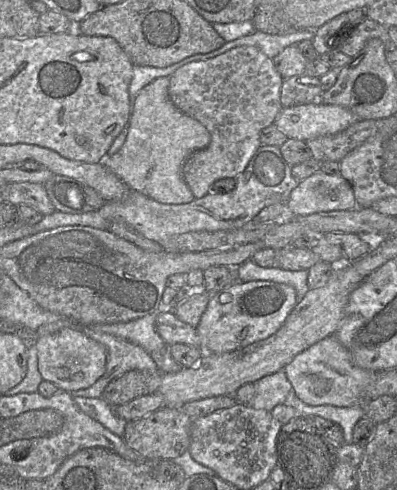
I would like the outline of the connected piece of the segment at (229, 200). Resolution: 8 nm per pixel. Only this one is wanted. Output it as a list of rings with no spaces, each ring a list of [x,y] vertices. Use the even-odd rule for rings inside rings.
[[[261,145],[249,161],[247,167],[235,177],[235,188],[224,194],[209,191],[201,198],[190,203],[165,204],[158,202],[138,191],[129,190],[123,201],[106,202],[95,212],[70,214],[60,211],[44,215],[43,219],[33,225],[42,231],[68,225],[83,225],[101,230],[108,230],[112,222],[124,222],[145,238],[156,241],[164,250],[173,248],[173,236],[193,231],[217,231],[243,227],[252,222],[264,208],[276,203],[287,203],[290,193],[299,181],[292,175],[291,167],[283,158],[278,147]]]

